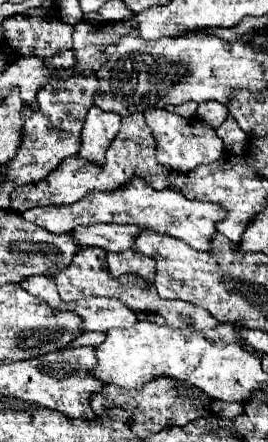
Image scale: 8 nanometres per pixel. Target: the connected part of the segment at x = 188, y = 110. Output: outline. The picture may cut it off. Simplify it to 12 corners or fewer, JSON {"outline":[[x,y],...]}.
{"outline":[[184,102],[178,106],[168,104],[166,108],[190,118],[194,116],[198,104]]}

